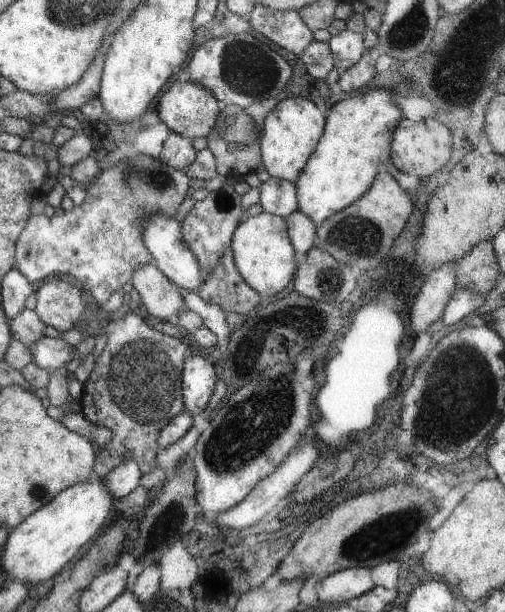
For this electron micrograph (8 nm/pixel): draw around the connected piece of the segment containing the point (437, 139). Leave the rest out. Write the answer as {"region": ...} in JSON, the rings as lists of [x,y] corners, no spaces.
{"region":[[[403,117],[401,122],[395,126],[395,130],[393,130],[391,162],[401,172],[412,174],[417,178],[424,179],[428,176],[433,176],[435,172],[439,172],[449,162],[452,152],[453,144],[449,128],[433,118],[415,122]]]}

